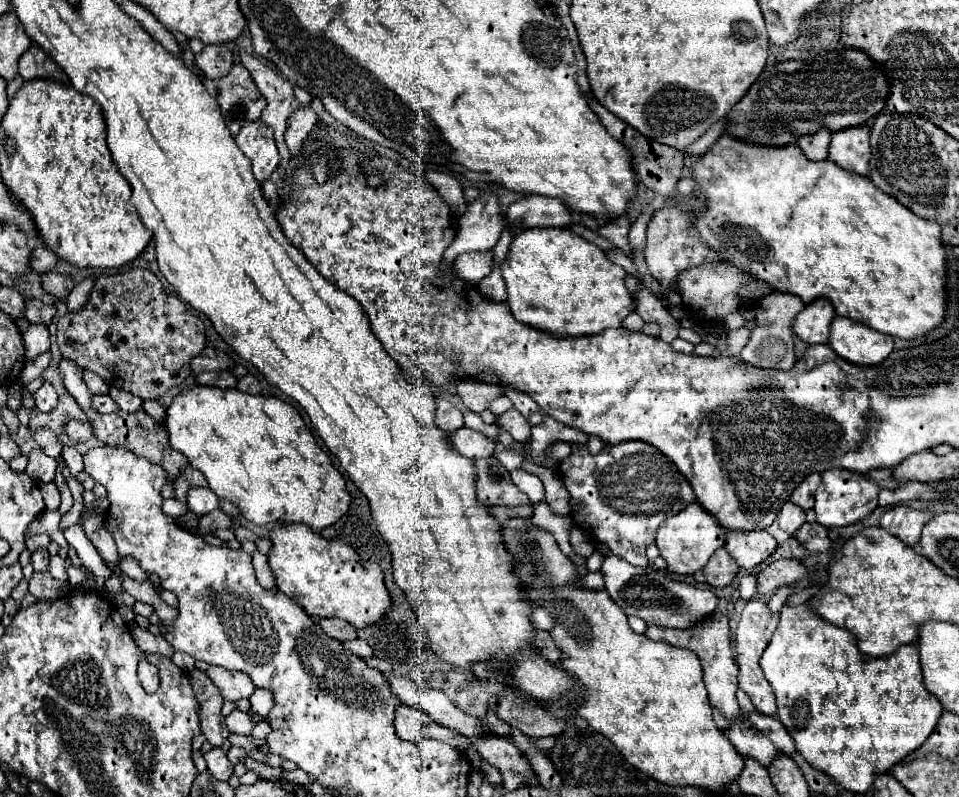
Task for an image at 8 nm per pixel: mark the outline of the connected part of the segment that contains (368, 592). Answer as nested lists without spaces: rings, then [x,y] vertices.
[[[281,525],[271,531],[273,551],[269,555],[269,567],[275,573],[277,587],[301,605],[311,617],[339,617],[351,623],[355,629],[365,629],[383,619],[391,607],[391,595],[383,583],[383,569],[377,561],[363,561],[347,543],[339,539],[325,539],[305,525]]]

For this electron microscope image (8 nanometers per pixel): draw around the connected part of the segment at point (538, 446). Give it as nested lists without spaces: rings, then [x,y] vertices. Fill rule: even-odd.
[[[543,419],[543,423],[535,425],[531,429],[531,453],[535,463],[541,465],[541,455],[543,451],[555,443],[555,441],[567,441],[567,443],[585,443],[587,435],[579,433],[575,429],[569,429],[565,425],[561,425],[555,419]]]

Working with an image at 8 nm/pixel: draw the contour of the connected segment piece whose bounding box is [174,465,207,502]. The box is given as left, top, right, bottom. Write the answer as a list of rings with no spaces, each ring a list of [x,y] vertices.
[[[187,465],[181,475],[175,479],[174,487],[177,487],[174,492],[174,498],[180,502],[186,501],[186,493],[191,487],[207,487],[205,475],[201,475],[199,469]]]

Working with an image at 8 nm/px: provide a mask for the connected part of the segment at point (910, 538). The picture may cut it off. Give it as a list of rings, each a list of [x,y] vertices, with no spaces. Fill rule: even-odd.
[[[895,505],[883,513],[879,525],[885,531],[889,531],[893,537],[897,537],[899,541],[907,543],[909,547],[917,547],[919,531],[921,531],[923,523],[927,523],[927,519],[931,519],[931,515],[933,513],[913,511],[907,505]]]

